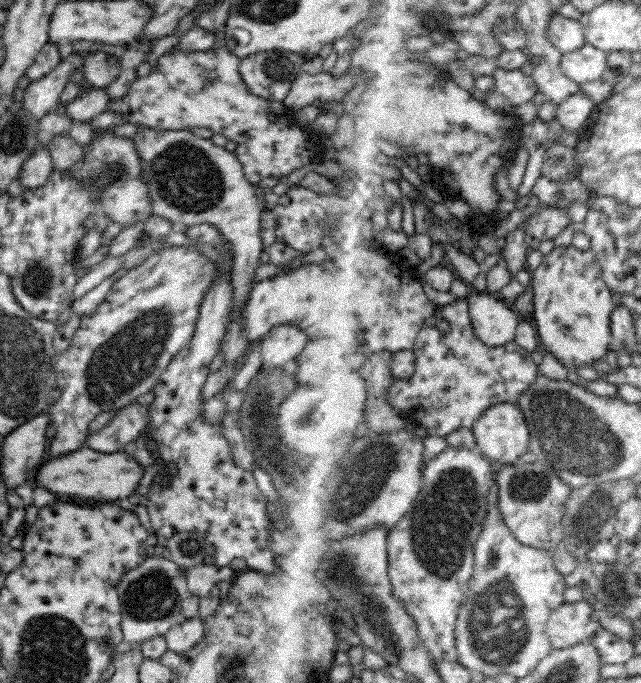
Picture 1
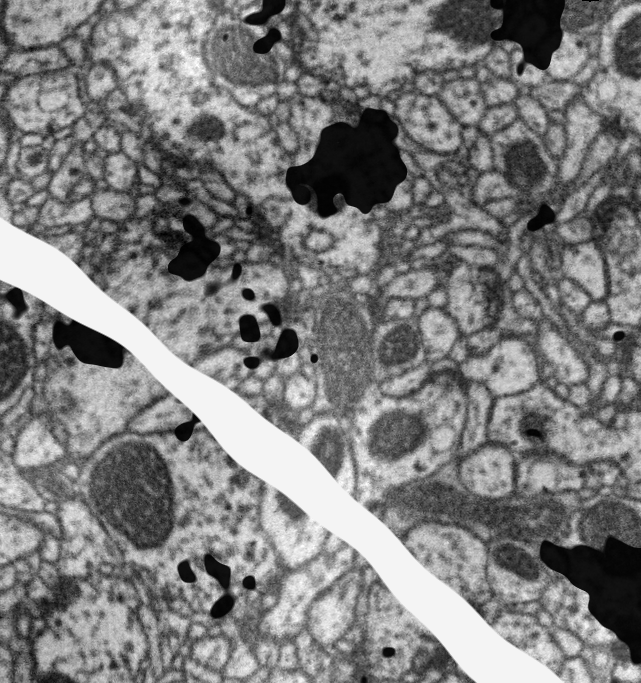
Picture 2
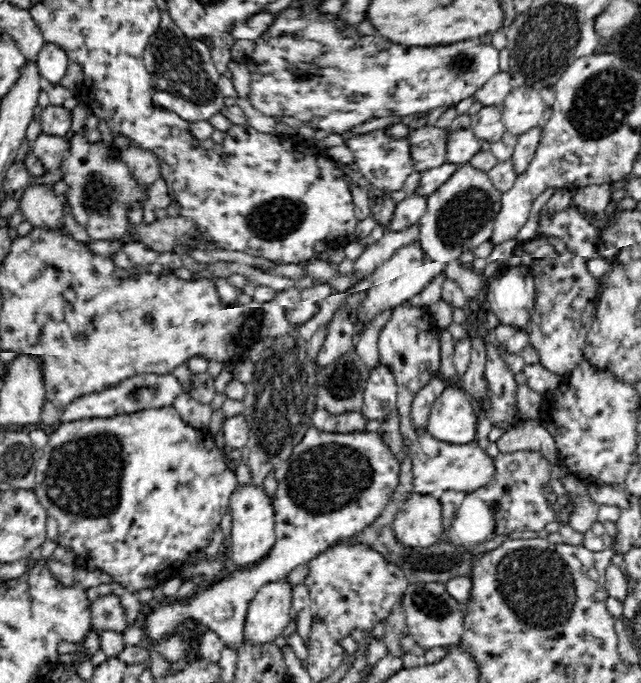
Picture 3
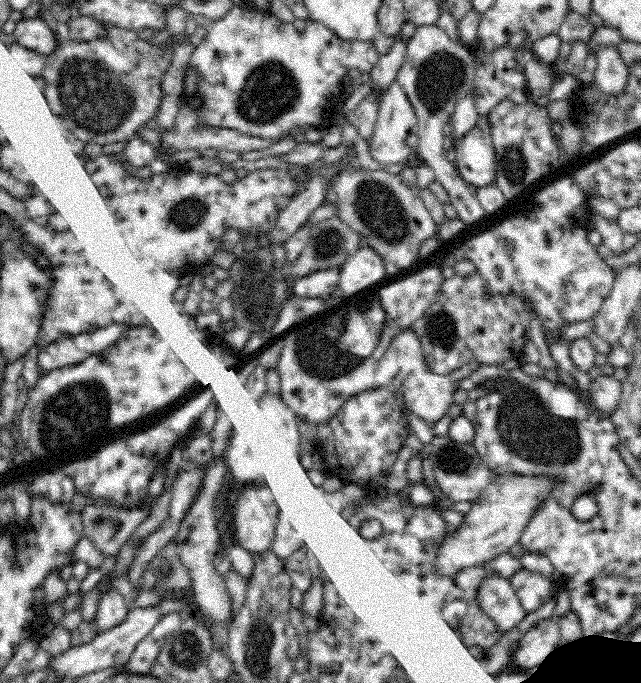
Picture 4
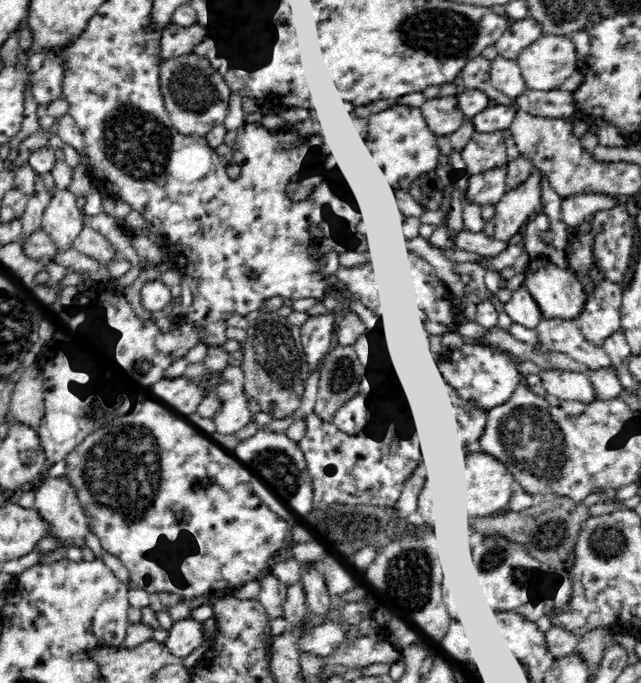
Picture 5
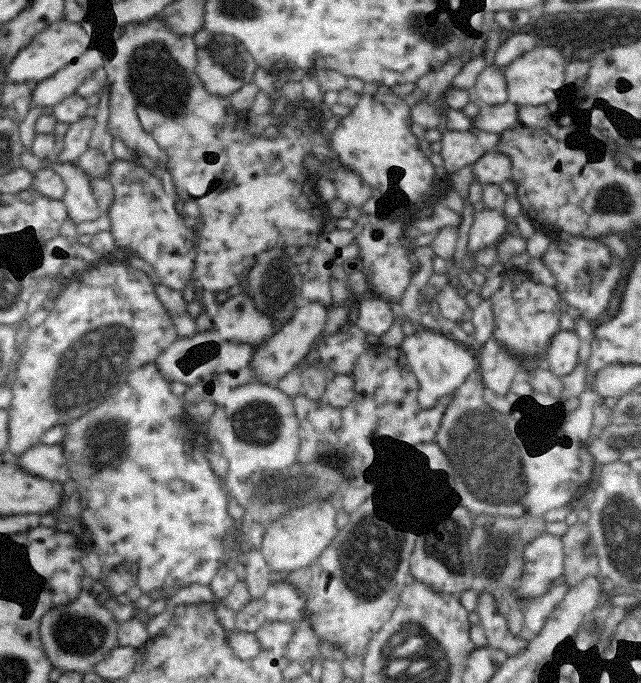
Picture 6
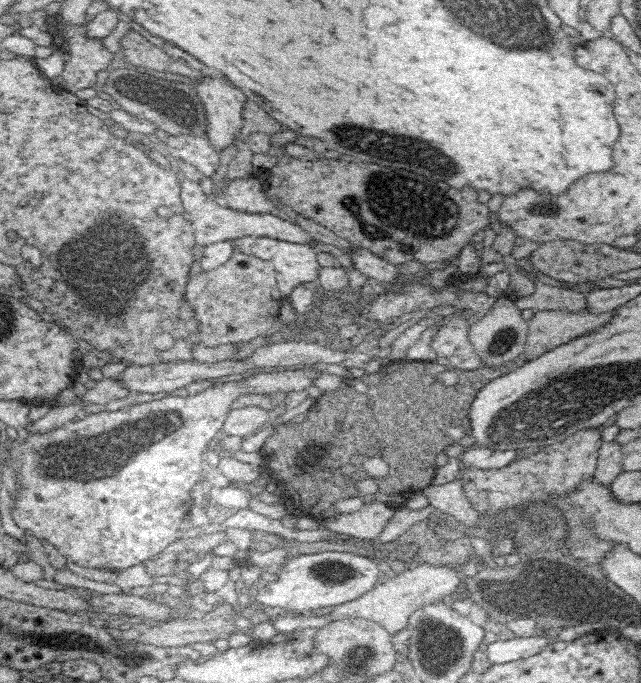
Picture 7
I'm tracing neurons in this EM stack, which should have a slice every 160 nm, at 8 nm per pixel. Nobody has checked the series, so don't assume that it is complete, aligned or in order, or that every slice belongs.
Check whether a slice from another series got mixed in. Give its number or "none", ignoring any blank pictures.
7

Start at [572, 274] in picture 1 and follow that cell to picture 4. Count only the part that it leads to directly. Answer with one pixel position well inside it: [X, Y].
[475, 159]

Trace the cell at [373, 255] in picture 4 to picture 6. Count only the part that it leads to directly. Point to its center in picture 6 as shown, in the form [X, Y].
[375, 317]

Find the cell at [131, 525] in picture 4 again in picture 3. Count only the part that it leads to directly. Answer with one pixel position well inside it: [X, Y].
[107, 614]

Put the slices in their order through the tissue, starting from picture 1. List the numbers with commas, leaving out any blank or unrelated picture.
1, 6, 5, 2, 3, 4

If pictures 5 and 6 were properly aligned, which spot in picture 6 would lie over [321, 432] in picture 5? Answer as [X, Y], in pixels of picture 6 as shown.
[309, 396]

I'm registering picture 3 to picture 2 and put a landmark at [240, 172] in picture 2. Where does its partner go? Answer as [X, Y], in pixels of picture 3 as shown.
[169, 187]

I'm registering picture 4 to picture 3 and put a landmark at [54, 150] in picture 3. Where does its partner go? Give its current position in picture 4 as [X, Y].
[35, 65]

